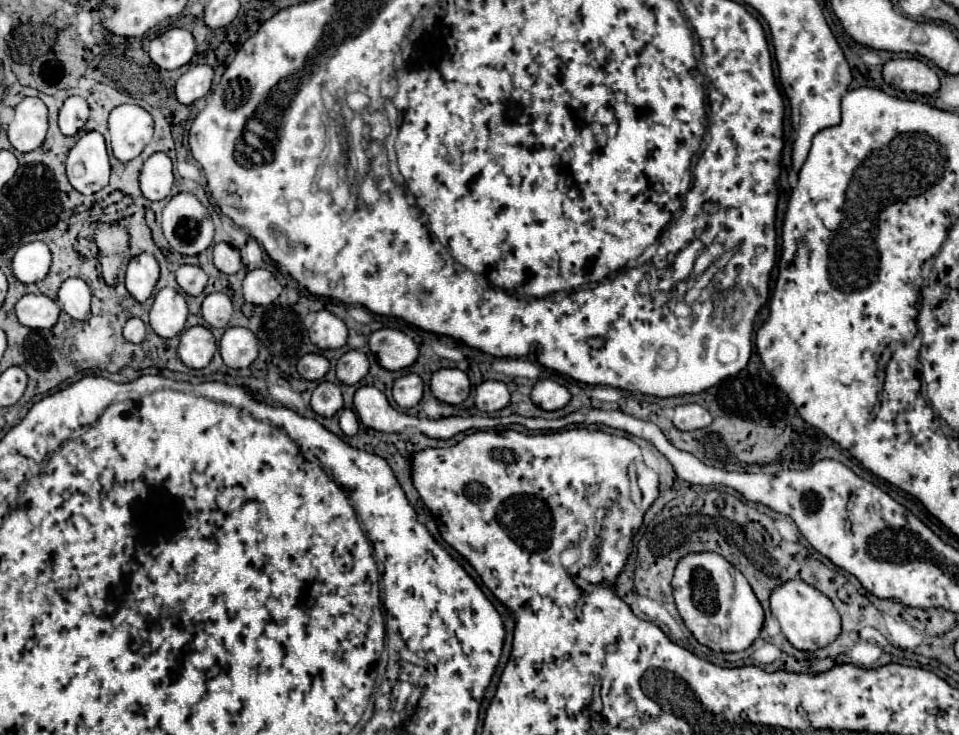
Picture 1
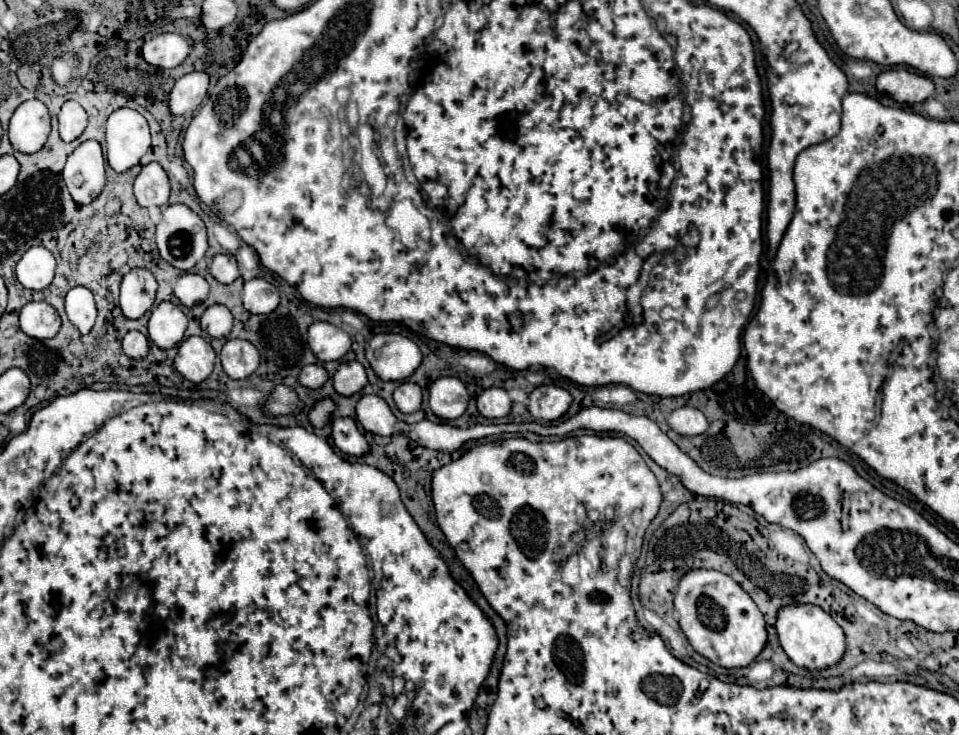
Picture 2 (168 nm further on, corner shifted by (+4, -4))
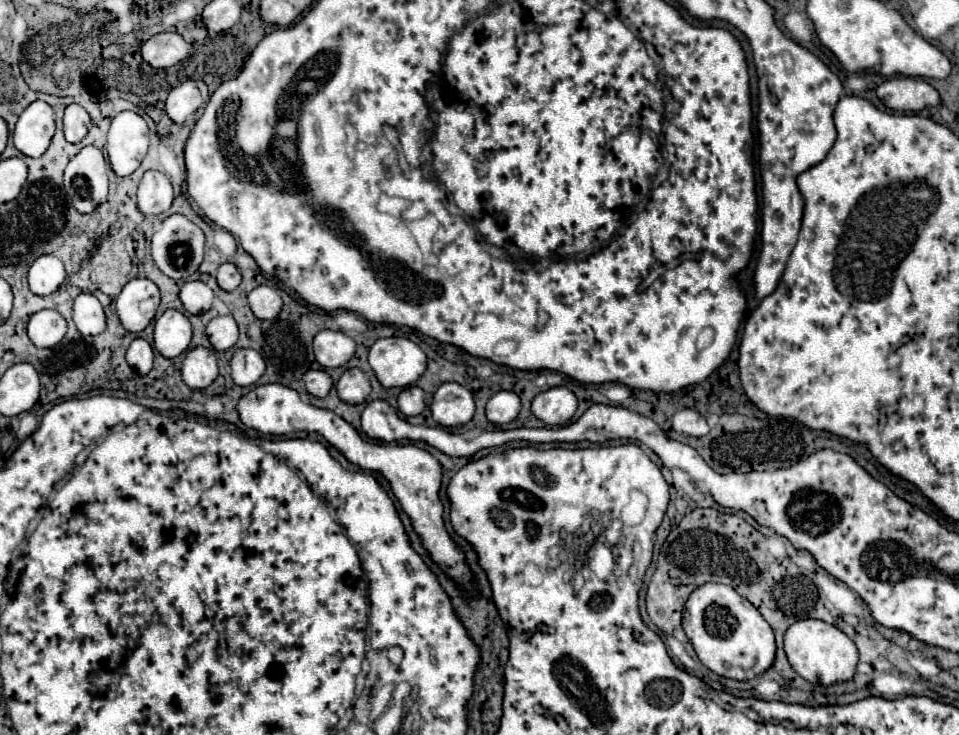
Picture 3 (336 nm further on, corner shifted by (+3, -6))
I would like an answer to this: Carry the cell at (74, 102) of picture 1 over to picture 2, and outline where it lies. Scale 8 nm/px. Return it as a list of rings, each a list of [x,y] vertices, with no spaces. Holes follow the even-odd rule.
[[[67,100],[59,112],[59,134],[65,142],[73,142],[83,134],[87,126],[87,114],[75,100]]]

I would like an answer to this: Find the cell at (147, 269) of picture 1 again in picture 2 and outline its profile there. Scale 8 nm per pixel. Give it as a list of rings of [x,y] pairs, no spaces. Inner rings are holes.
[[[135,268],[129,274],[125,274],[121,282],[121,296],[119,306],[125,318],[141,318],[145,312],[151,310],[155,302],[157,292],[157,280],[155,276],[145,268]]]

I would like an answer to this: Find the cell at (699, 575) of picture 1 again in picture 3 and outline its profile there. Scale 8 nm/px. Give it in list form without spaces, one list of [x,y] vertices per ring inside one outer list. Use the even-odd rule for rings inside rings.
[[[702,584],[686,600],[682,610],[682,628],[694,646],[696,656],[706,668],[718,676],[734,680],[750,680],[774,662],[776,646],[774,632],[762,618],[762,614],[742,598],[734,588],[726,584]],[[730,616],[736,620],[736,628],[730,634]]]

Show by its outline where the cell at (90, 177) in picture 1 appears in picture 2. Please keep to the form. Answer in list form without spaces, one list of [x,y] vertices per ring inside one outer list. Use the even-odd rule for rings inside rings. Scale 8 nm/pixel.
[[[83,142],[69,154],[63,180],[77,204],[91,204],[105,186],[105,160],[99,142]]]

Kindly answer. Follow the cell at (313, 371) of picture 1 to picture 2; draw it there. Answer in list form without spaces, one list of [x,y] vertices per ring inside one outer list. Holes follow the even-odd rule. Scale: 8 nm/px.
[[[309,364],[301,370],[299,374],[299,382],[305,386],[305,388],[311,388],[311,390],[317,390],[321,388],[325,382],[327,382],[327,370],[319,364]]]

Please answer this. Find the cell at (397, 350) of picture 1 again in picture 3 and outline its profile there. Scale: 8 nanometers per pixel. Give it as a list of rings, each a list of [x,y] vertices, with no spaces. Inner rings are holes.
[[[380,338],[370,346],[368,364],[384,388],[406,388],[426,370],[426,354],[408,338]]]

